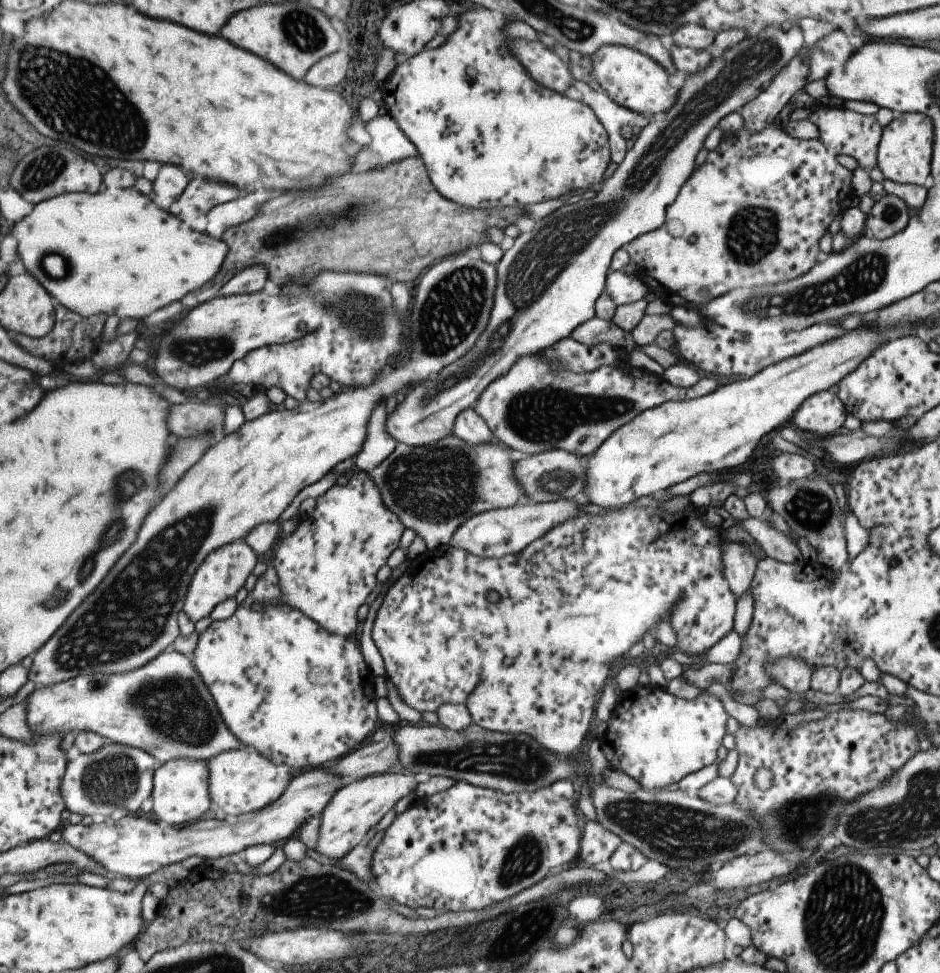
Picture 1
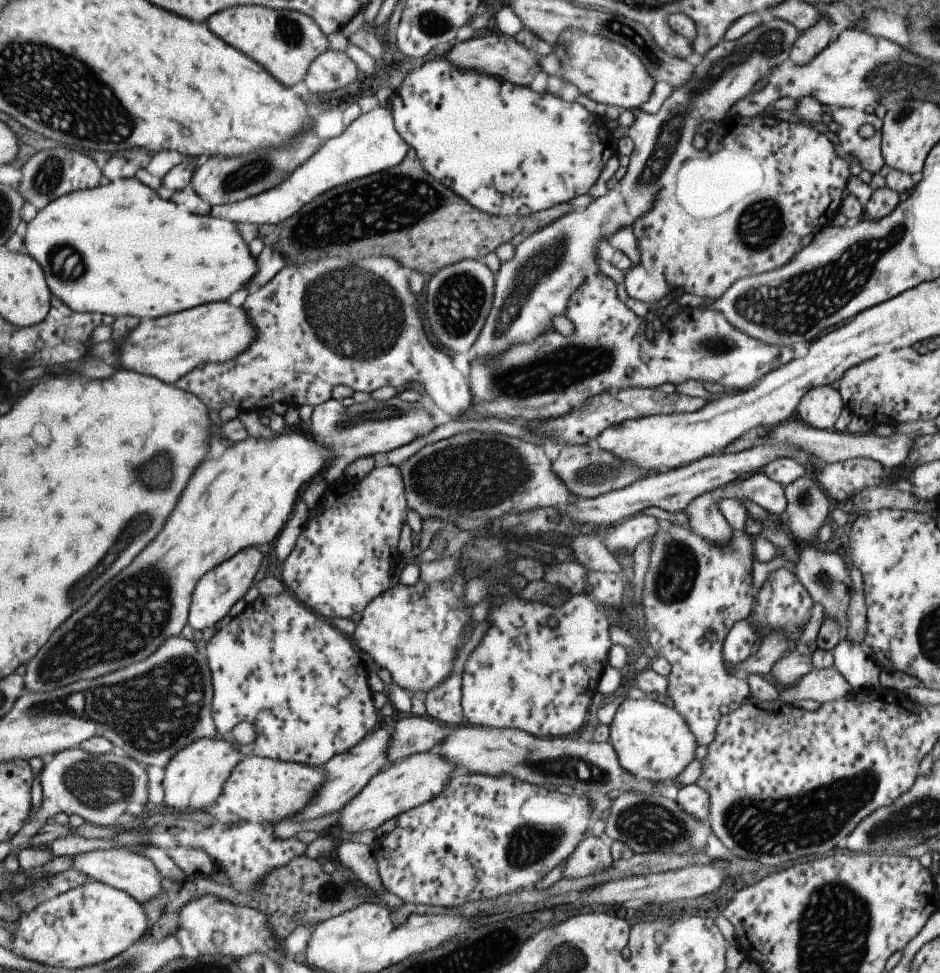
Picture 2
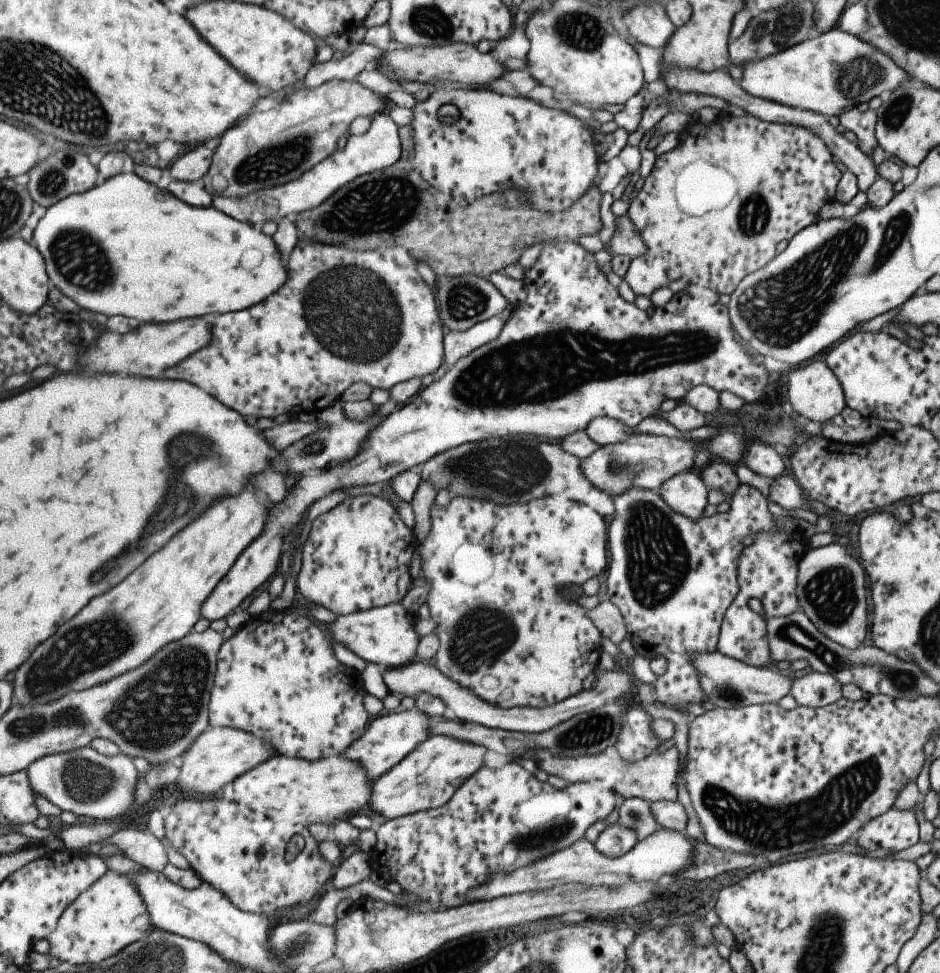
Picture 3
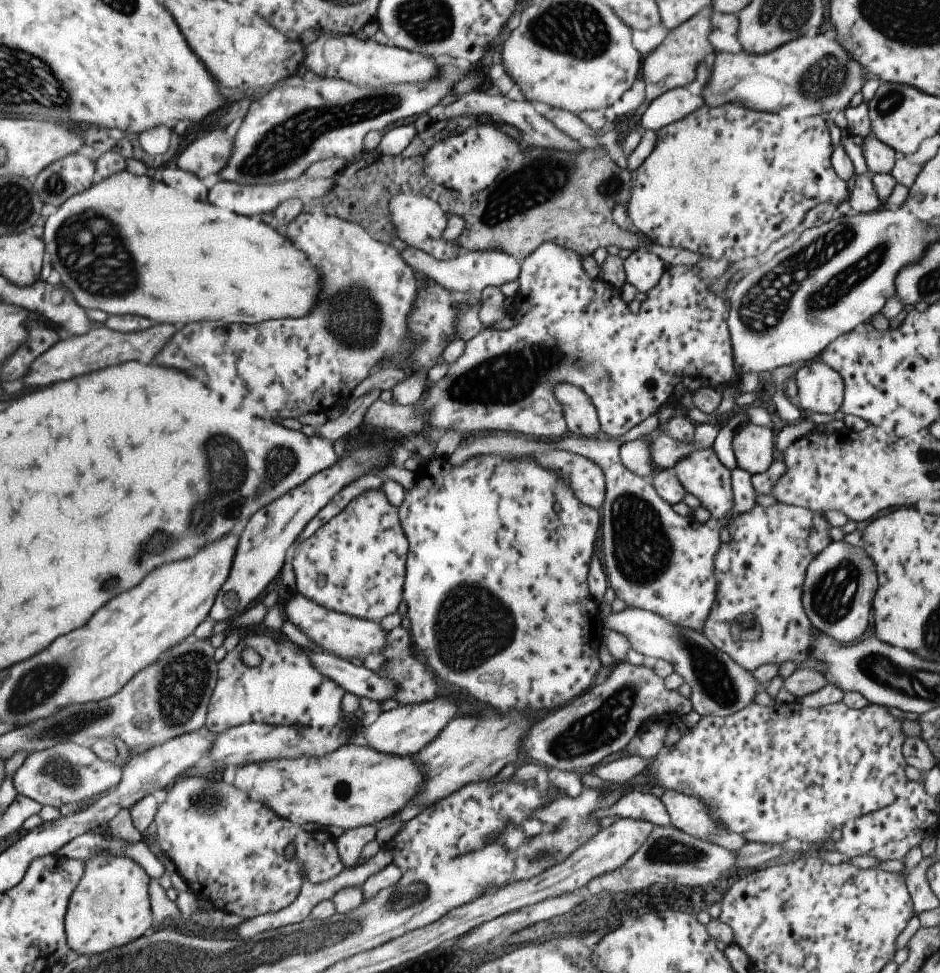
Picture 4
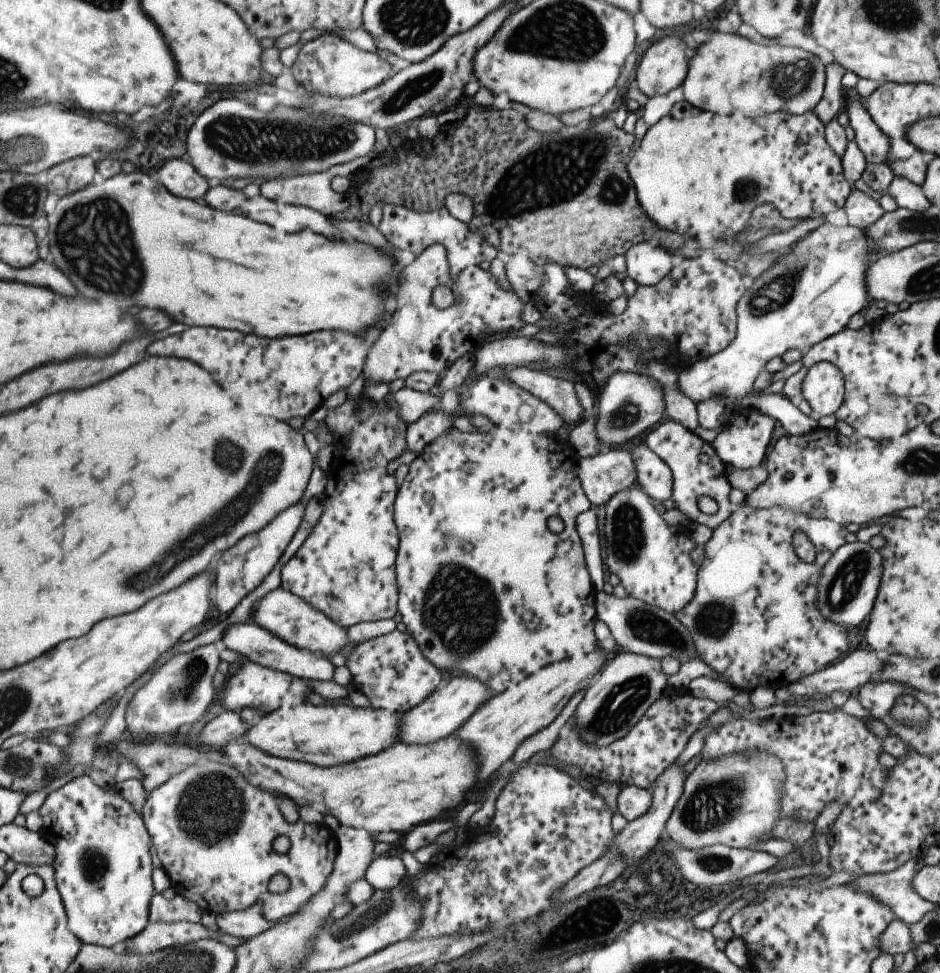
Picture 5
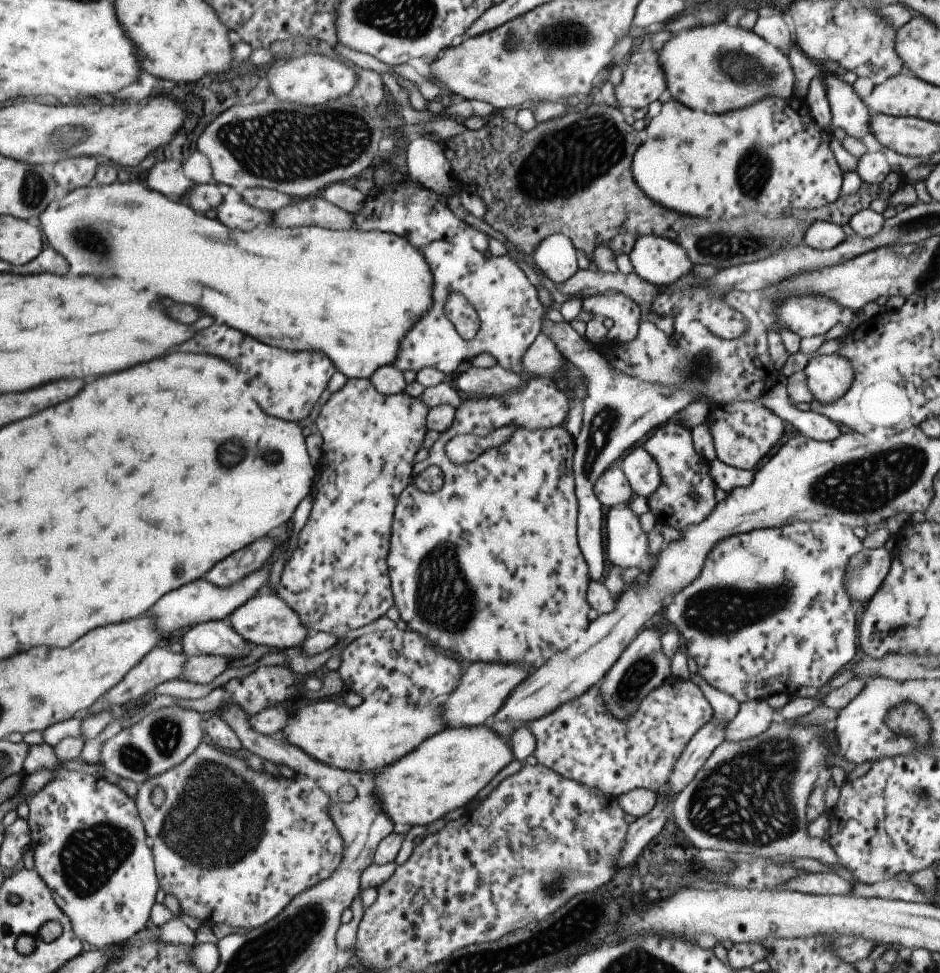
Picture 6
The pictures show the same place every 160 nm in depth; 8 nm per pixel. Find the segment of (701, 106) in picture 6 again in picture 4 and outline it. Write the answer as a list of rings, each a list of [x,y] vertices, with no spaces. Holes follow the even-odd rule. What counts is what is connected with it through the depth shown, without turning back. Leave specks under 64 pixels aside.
[[[823,34],[799,37],[785,42],[767,54],[747,54],[740,49],[735,54],[715,51],[714,55],[709,80],[701,88],[701,98],[705,100],[705,106],[717,108],[721,104],[739,104],[749,110],[777,114],[786,119],[813,117],[831,110],[845,110],[853,94],[860,92],[861,84],[865,82],[862,75],[867,73],[853,58],[849,58],[849,54],[845,54],[835,36],[832,39]]]

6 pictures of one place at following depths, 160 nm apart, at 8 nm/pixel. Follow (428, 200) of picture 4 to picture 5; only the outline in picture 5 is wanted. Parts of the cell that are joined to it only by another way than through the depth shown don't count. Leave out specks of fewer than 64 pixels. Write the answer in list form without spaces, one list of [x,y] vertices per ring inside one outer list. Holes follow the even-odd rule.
[[[385,203],[382,207],[381,220],[376,229],[393,248],[410,250],[414,254],[419,254],[430,244],[439,243],[446,250],[447,262],[455,268],[478,265],[483,260],[489,260],[492,253],[482,234],[471,232],[465,223],[451,216],[445,207],[431,212],[418,212],[409,210],[403,205]]]

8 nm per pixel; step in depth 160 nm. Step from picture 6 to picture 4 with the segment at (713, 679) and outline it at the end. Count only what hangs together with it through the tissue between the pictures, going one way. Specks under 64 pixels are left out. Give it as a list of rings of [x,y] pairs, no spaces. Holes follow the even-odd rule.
[[[781,502],[767,508],[755,505],[753,510],[745,514],[733,514],[726,528],[731,540],[727,544],[721,543],[713,556],[713,578],[717,580],[717,596],[711,604],[700,634],[714,648],[727,654],[735,664],[749,672],[764,664],[795,662],[799,666],[804,662],[819,632],[810,625],[801,606],[801,588],[809,562],[832,542],[829,538],[829,528],[832,526],[829,525],[819,511]]]

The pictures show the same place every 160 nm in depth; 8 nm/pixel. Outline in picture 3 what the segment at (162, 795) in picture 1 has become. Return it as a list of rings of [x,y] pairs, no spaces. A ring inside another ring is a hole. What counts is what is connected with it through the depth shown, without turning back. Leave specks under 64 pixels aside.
[[[208,727],[188,746],[185,756],[178,769],[178,778],[175,782],[177,790],[185,795],[196,798],[197,794],[219,795],[221,788],[233,782],[237,776],[264,762],[267,758],[275,756],[273,748],[261,744],[262,740],[244,730],[217,727]]]

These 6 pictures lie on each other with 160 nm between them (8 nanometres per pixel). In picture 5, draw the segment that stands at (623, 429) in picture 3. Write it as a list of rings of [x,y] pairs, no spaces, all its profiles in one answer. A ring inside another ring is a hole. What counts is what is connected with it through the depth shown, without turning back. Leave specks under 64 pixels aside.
[[[507,367],[504,375],[515,386],[526,390],[547,404],[563,422],[577,424],[582,418],[579,402],[573,394],[573,383],[562,381],[543,372],[523,367]]]

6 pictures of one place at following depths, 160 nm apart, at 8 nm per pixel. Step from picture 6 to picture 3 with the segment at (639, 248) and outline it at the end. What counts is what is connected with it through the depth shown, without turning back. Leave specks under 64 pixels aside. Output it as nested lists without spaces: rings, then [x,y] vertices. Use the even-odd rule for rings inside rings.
[[[647,255],[635,256],[631,259],[628,270],[624,275],[624,282],[629,286],[629,289],[635,295],[650,298],[652,292],[662,286],[675,286],[675,282],[671,278],[667,278],[665,273],[665,265],[662,265],[656,259],[649,259]]]

